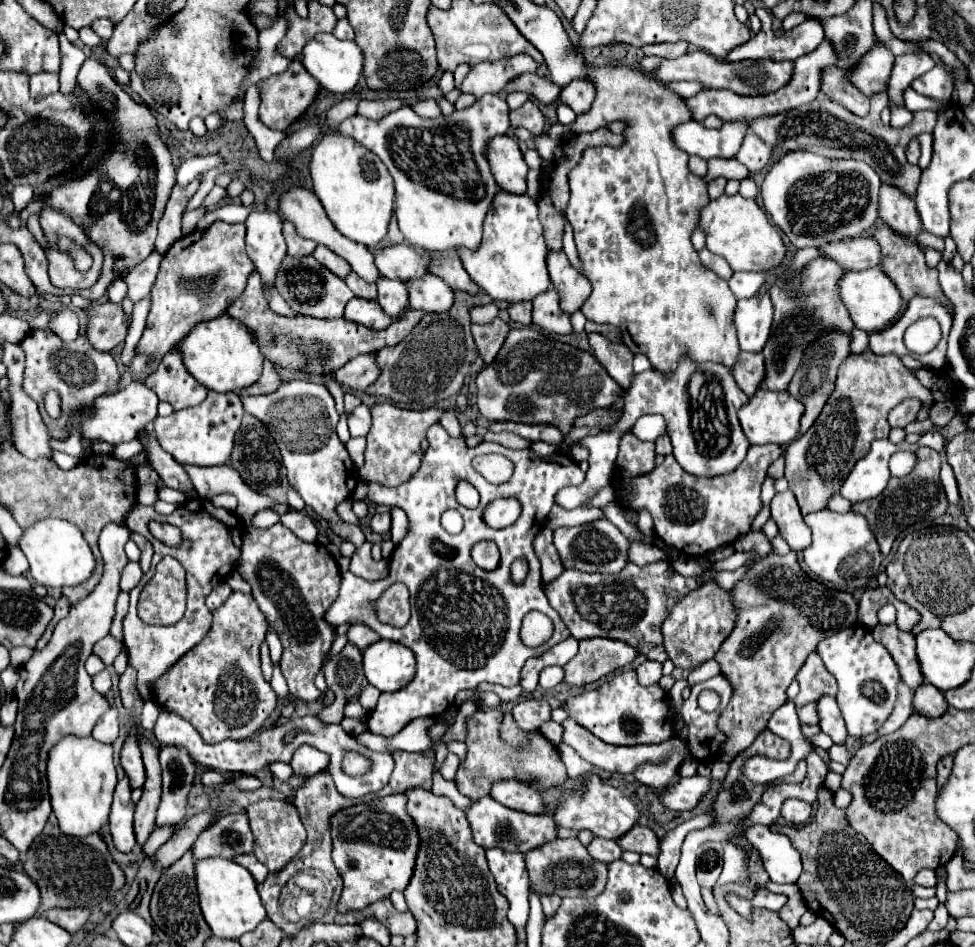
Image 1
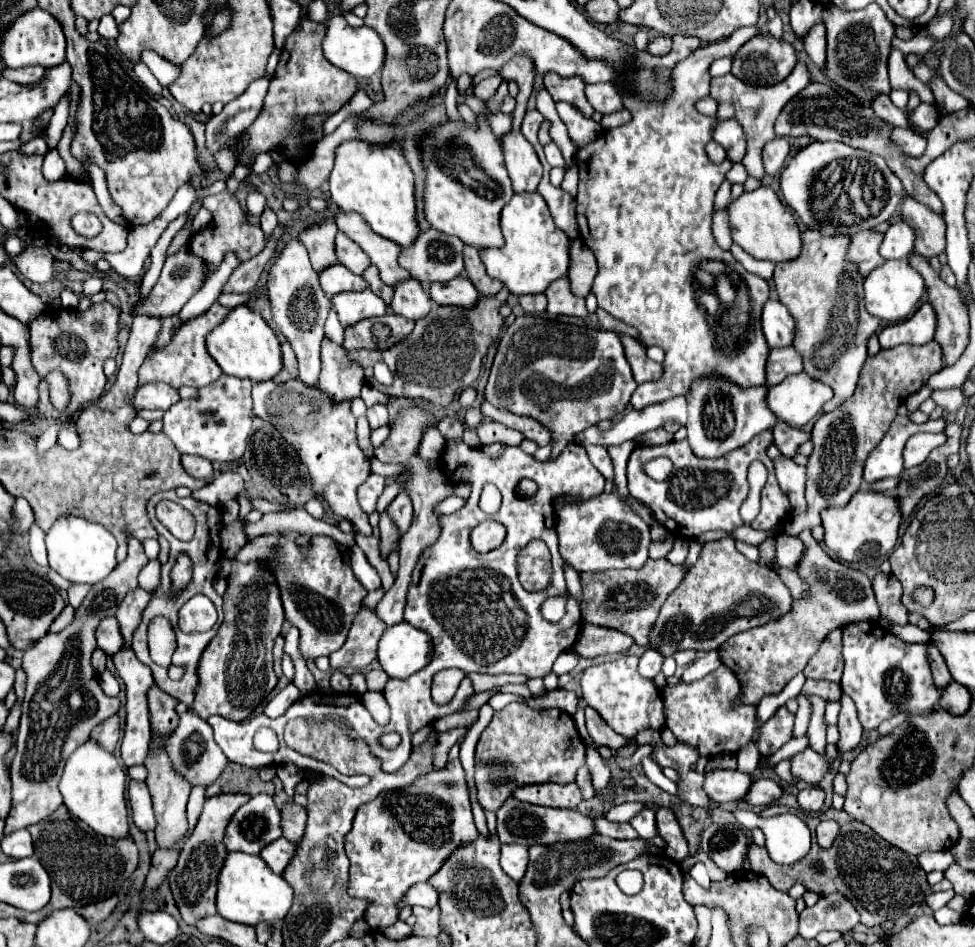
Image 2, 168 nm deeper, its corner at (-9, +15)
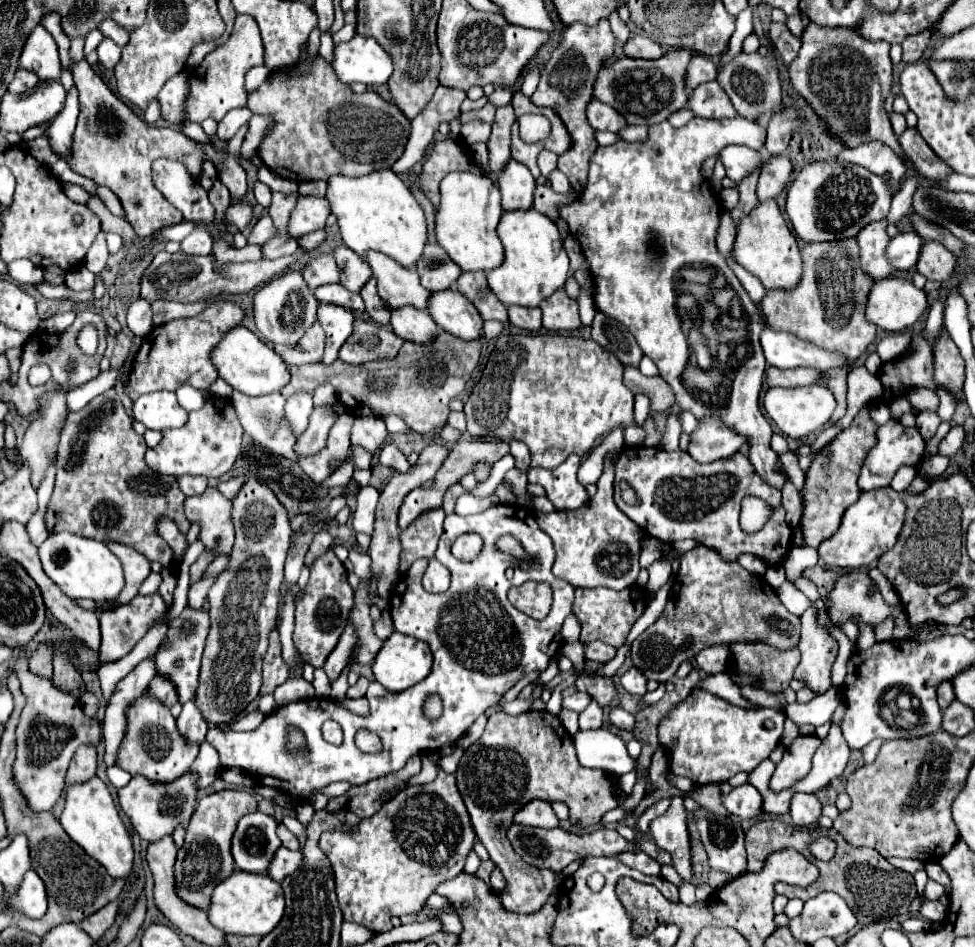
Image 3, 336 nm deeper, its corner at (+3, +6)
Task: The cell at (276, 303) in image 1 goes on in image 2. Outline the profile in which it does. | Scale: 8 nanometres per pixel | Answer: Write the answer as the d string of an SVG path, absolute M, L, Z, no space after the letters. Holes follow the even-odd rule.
M331 303L331 311L324 326L324 337L328 338L336 343L342 343L344 340L344 328L339 322L336 311L334 310Z

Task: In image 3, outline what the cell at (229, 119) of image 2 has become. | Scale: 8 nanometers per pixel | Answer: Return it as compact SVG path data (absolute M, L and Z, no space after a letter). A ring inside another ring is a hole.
M258 66L258 68L252 68L248 74L246 74L246 92L254 92L258 90L258 86L268 78L270 70L266 66Z

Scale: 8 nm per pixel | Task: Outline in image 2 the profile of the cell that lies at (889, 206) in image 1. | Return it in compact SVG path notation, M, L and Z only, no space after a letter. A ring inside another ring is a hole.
M910 197L904 199L904 205L900 207L902 219L916 229L916 253L922 257L938 257L946 249L946 225L942 217L936 217L930 209L924 209L924 205L916 205Z

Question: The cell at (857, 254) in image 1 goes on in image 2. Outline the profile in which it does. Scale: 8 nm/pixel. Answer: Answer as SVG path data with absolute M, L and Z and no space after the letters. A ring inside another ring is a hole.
M892 223L890 229L884 233L884 241L880 245L880 255L884 259L906 259L914 253L914 229L904 223Z

